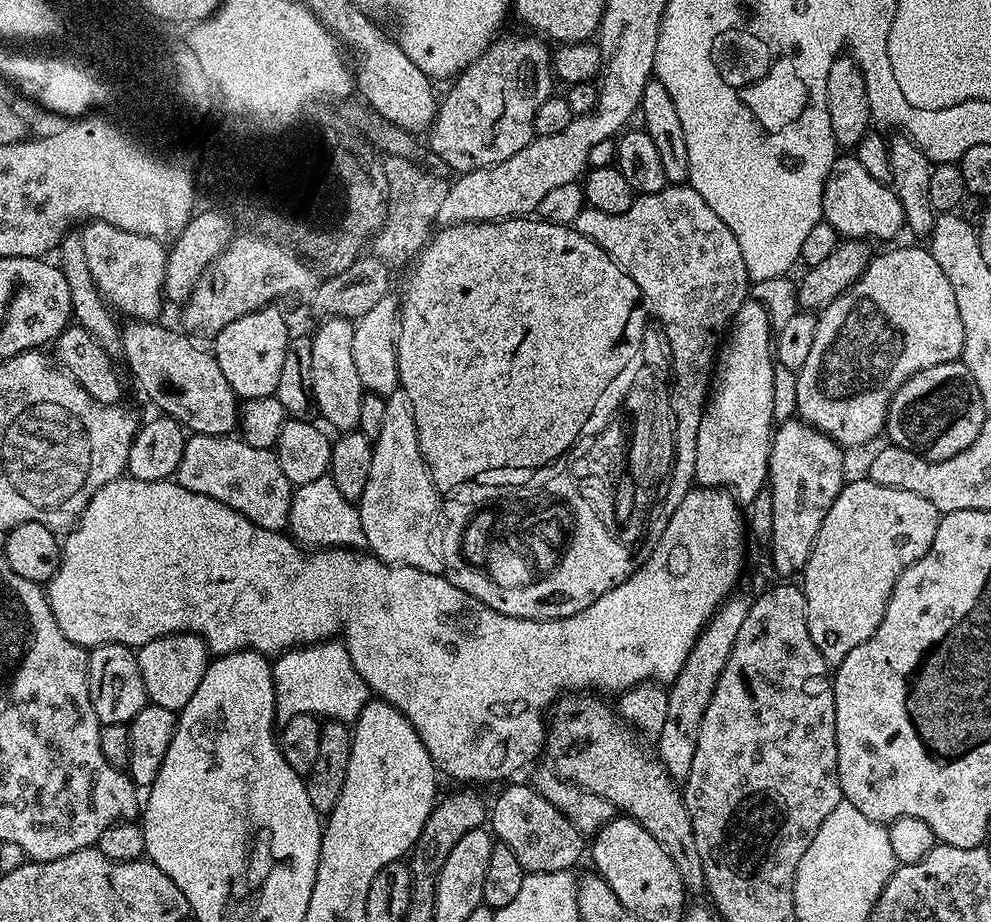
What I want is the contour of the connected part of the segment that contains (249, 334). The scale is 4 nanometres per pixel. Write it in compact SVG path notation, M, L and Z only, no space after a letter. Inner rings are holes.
M269 306L242 314L242 318L234 318L234 322L230 322L230 326L226 326L214 338L214 355L218 366L222 366L226 382L230 382L241 401L274 396L278 390L278 378L282 374L290 331L283 314L276 308L279 307Z

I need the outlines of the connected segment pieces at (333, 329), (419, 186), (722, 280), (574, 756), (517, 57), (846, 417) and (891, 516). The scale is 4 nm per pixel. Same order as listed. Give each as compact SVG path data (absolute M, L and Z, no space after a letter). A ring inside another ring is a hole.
M334 316L323 321L316 333L311 333L310 382L315 411L324 415L323 423L337 433L351 432L359 425L364 387L358 382L358 369L354 366L353 321Z
M386 156L384 159L383 170L386 173L386 184L388 202L385 205L385 220L382 227L379 229L378 235L371 239L370 248L371 255L378 258L382 262L382 266L390 272L405 268L419 255L421 249L424 248L431 237L430 226L433 227L435 218L438 214L439 207L442 206L443 199L446 198L446 193L449 189L449 179L436 178L431 174L421 172L415 163L404 158L396 156Z
M668 184L654 194L637 195L630 210L622 214L606 214L606 210L594 210L586 206L578 214L574 227L578 234L590 238L602 250L610 253L613 262L623 272L630 274L630 278L634 278L640 299L647 311L656 315L655 323L663 329L663 337L668 340L672 355L670 391L675 454L667 494L657 507L656 518L654 514L650 526L651 537L656 539L661 536L670 516L695 483L698 426L704 417L704 405L710 395L710 377L716 367L716 353L720 351L722 337L727 333L733 316L738 314L738 310L750 296L746 262L742 262L742 249L738 247L738 238L734 238L730 226L726 226L726 222L722 222L722 218L718 218L718 214L714 214L714 210L706 206L702 194L698 194L698 190L688 184Z
M565 694L556 701L550 712L550 719L546 724L546 756L548 752L549 758L552 759L552 761L550 761L552 771L558 773L563 780L569 780L571 784L577 784L579 788L585 788L587 792L593 792L602 798L606 798L610 803L612 803L613 809L620 811L621 808L621 810L624 811L621 813L623 813L625 817L637 820L637 822L640 823L640 827L647 830L648 836L650 838L654 838L654 842L658 846L662 846L662 850L668 855L668 857L670 857L672 866L678 870L678 874L680 875L681 885L683 885L687 891L689 888L692 892L703 893L705 891L705 887L704 875L702 874L702 857L698 855L698 846L694 846L694 826L690 826L690 814L686 810L686 802L684 801L684 794L681 785L677 783L677 781L673 780L672 775L664 769L664 763L661 762L659 756L653 754L649 749L648 753L647 750L640 745L640 743L642 743L641 737L637 735L637 733L633 731L625 721L620 719L617 709L613 707L613 705L611 708L611 706L604 700L607 699L601 698L596 694Z
M524 34L528 36L504 36L493 39L489 43L488 47L451 81L452 89L448 93L443 93L442 99L439 101L436 110L436 121L432 123L432 127L426 136L426 143L439 158L449 164L453 173L463 174L466 172L473 172L479 168L485 168L486 166L494 166L498 162L506 162L506 158L514 158L514 154L518 154L518 150L522 150L529 142L534 139L534 133L532 130L532 123L534 122L534 114L538 112L538 106L542 106L542 102L546 102L548 96L553 95L554 77L552 74L552 53L549 45L545 43L541 37L535 34Z
M927 247L920 248L892 248L889 252L873 255L868 268L855 280L830 306L826 306L819 313L816 329L814 330L814 343L810 345L810 355L806 357L799 372L795 373L796 380L796 412L795 415L811 428L819 428L825 432L836 444L845 450L856 448L859 444L868 444L876 435L883 433L888 418L888 407L894 394L914 374L926 370L930 366L950 364L960 360L962 350L962 318L958 314L958 305L954 303L954 289L951 288L946 274L942 274L942 266L934 262L932 253Z
M867 478L849 479L845 483L822 522L822 530L818 530L818 538L810 550L810 558L802 573L806 598L804 609L810 638L829 665L842 663L846 654L854 650L854 646L866 642L866 638L878 630L878 622L882 622L886 614L886 606L898 578L915 560L922 558L926 550L930 550L930 542L934 542L941 515L934 502L926 502L926 498L910 494L910 490L878 486L878 482Z

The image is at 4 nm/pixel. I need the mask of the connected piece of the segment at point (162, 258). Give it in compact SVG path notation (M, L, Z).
M101 220L83 225L82 242L85 243L87 265L104 300L117 313L120 311L128 316L124 318L155 321L160 307L166 304L164 279L168 254L165 245L149 236L110 226L110 222Z

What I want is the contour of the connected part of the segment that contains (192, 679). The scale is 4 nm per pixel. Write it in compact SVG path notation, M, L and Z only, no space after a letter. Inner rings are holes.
M176 632L173 636L146 642L138 649L136 657L149 701L175 713L179 713L186 702L194 698L194 690L198 690L198 682L202 682L202 674L206 674L210 663L210 653L204 639L191 632Z

